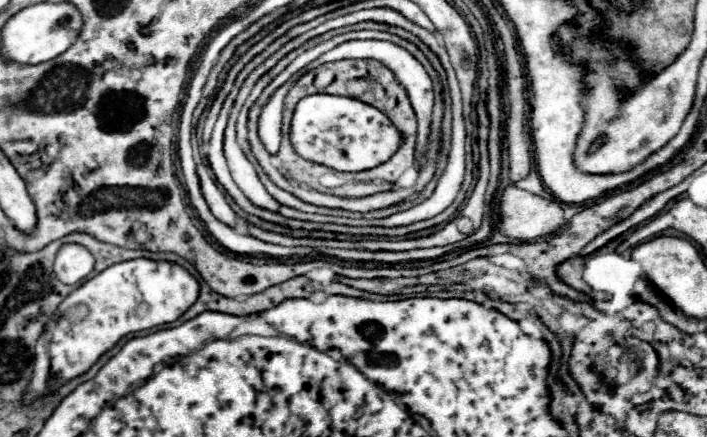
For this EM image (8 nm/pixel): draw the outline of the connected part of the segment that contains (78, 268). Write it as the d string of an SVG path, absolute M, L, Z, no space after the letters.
M65 244L55 258L55 274L63 284L79 284L93 270L93 256L79 244Z

